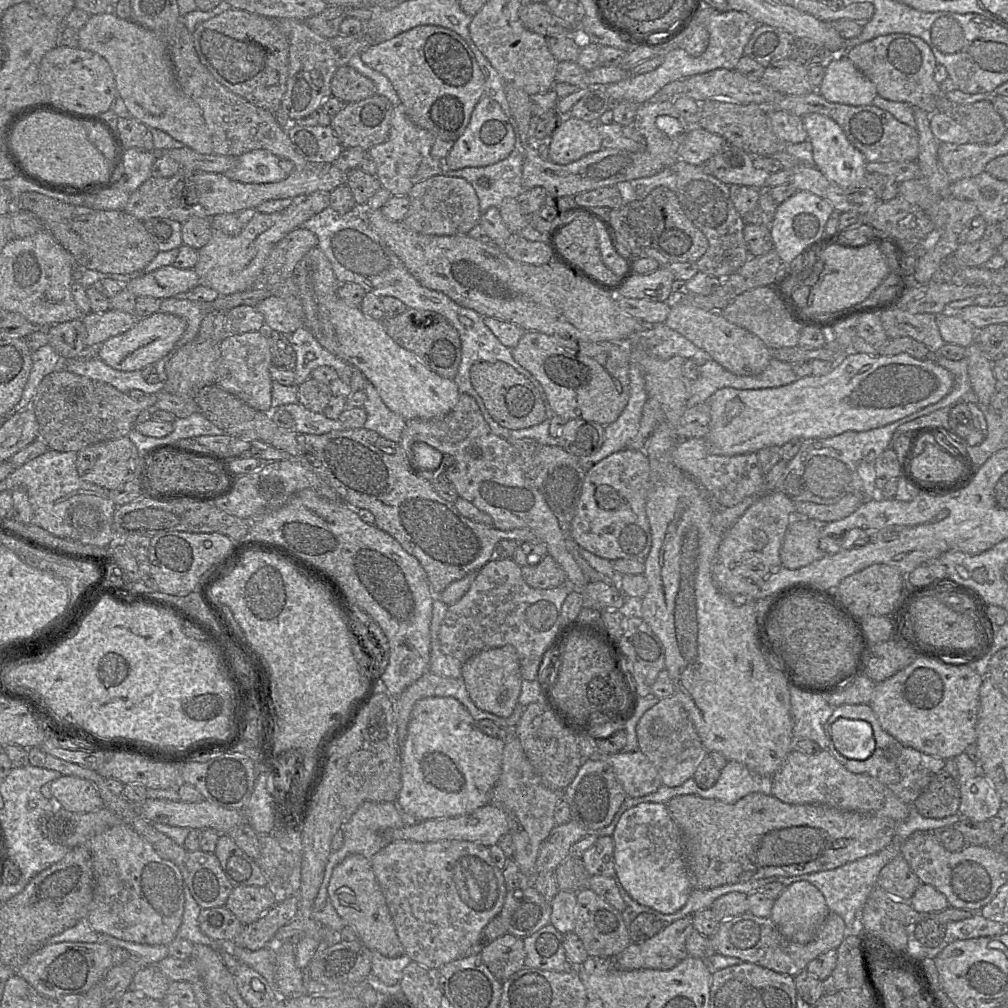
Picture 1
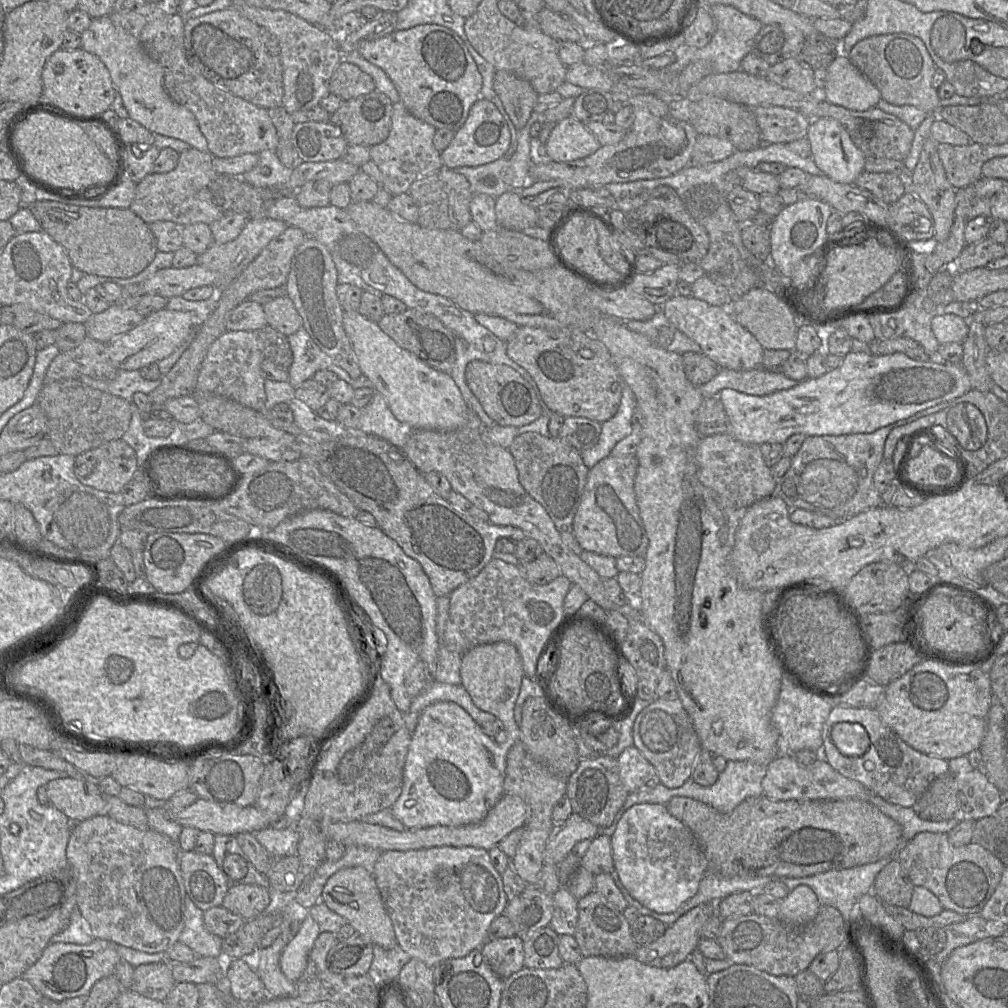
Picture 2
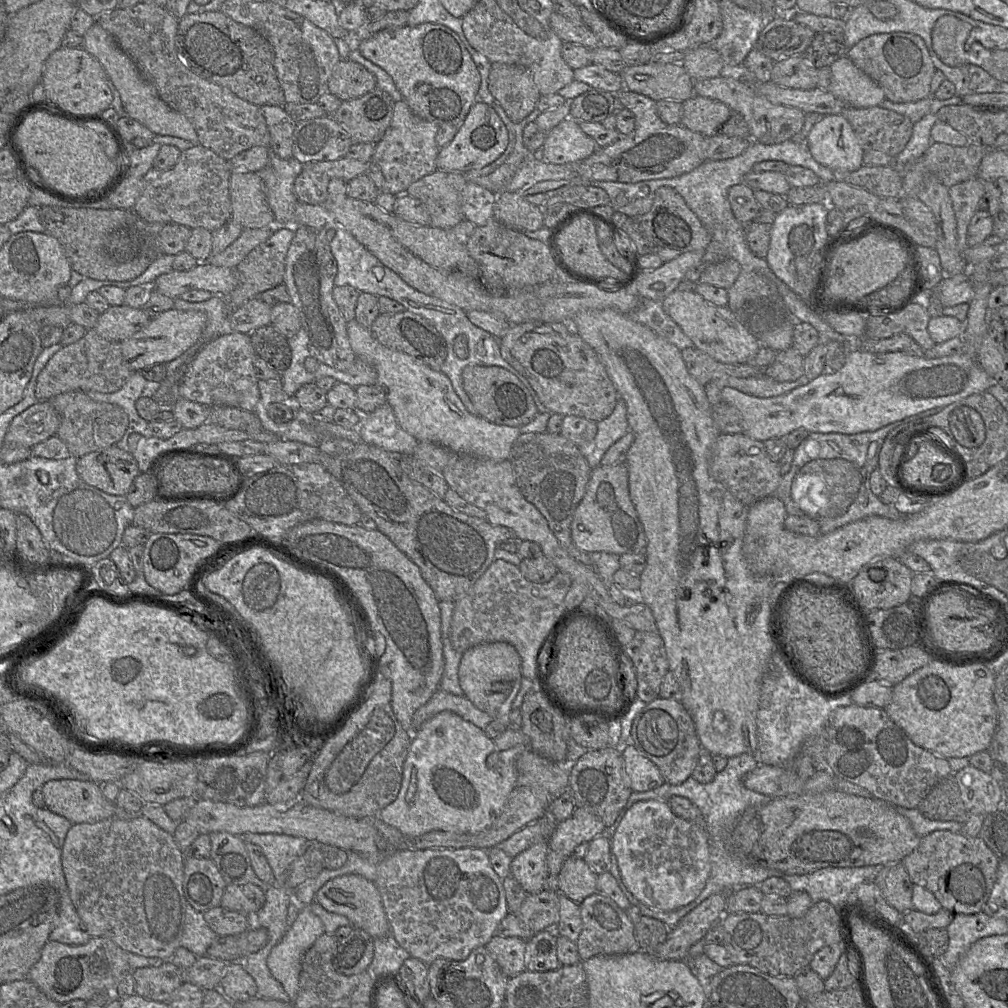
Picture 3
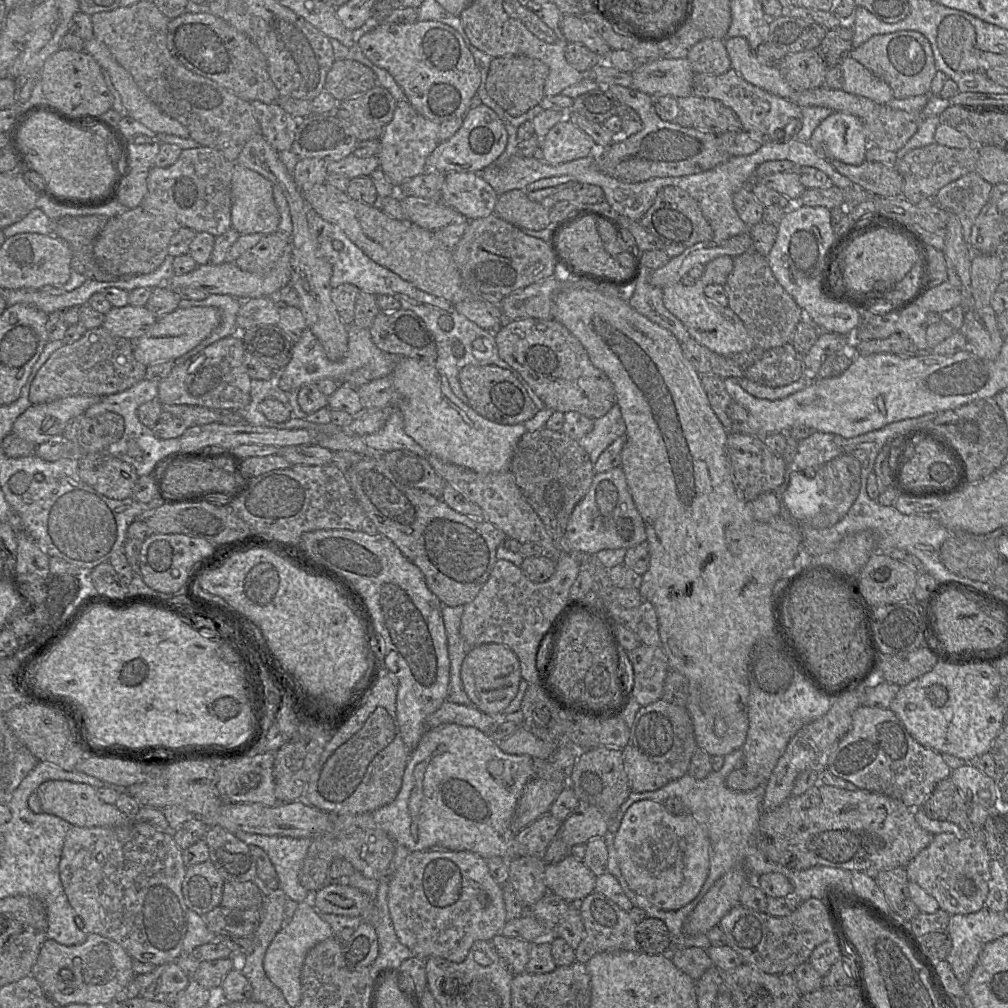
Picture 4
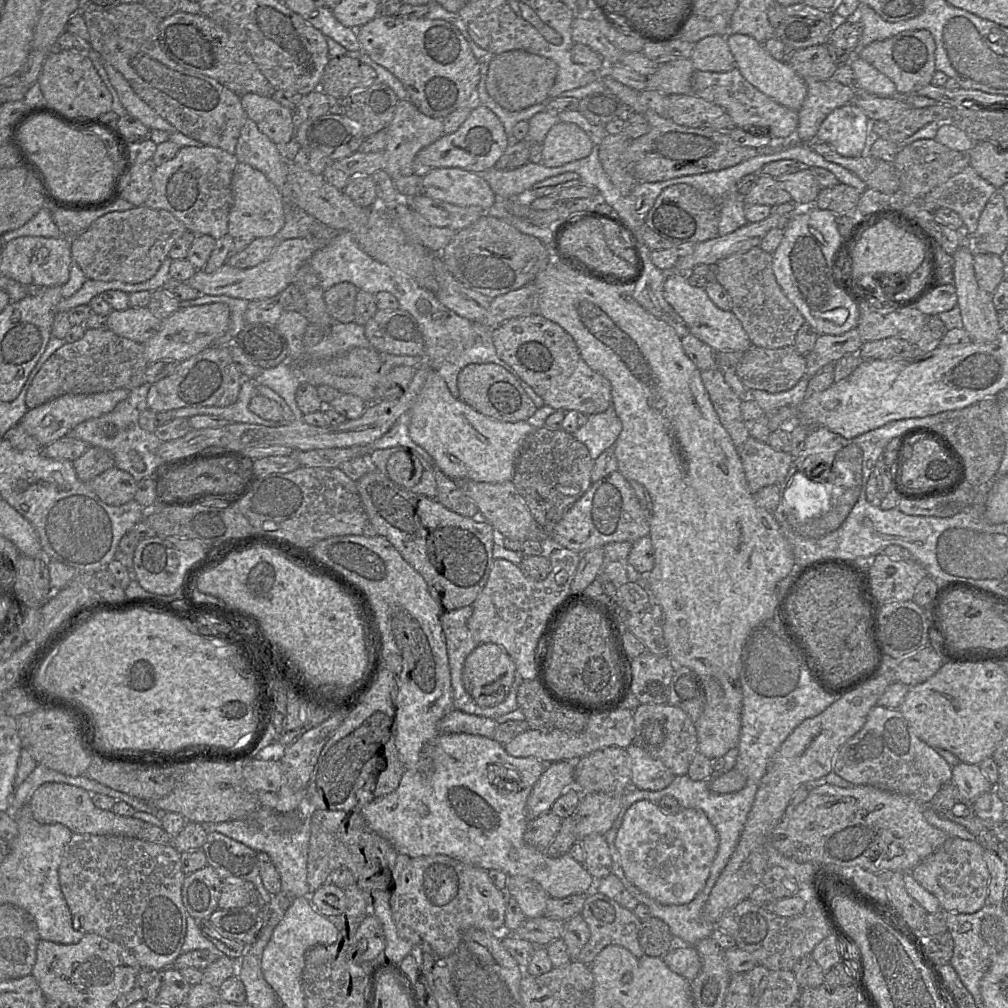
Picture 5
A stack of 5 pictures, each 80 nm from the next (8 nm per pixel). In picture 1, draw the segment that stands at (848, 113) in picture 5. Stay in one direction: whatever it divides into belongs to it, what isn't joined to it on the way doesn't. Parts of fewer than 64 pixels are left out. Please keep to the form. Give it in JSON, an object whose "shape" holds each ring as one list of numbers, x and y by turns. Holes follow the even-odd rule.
{"shape":[[818,113,805,115,802,121,808,141,812,145,813,160,818,171,842,188,863,186,867,174,866,160,863,154,849,142,842,128,834,120]]}

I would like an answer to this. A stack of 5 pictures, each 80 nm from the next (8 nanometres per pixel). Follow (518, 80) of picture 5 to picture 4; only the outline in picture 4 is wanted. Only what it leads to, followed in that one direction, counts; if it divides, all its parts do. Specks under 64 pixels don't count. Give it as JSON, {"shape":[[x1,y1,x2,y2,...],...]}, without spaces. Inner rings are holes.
{"shape":[[527,56,493,58,486,79,486,91,503,110,513,117,518,117,539,105,544,98,544,85,548,74,548,66,535,58]]}

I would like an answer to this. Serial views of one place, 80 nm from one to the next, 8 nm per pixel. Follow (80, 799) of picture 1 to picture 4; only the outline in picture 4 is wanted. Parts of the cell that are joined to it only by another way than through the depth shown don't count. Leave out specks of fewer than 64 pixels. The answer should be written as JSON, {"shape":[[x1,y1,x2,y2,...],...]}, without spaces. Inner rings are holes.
{"shape":[[50,780,42,783,35,791,42,812,57,816,72,826,78,827,112,827,131,824,135,819,128,817,116,805,102,801,96,789,88,784,70,781]]}

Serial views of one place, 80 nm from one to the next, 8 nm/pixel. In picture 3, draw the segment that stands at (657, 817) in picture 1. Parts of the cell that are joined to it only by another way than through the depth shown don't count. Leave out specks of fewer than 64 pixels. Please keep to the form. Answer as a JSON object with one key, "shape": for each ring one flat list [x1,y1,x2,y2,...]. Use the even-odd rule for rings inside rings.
{"shape":[[635,802,625,812,610,842,625,886,636,899,653,909,673,911,689,904,700,894,709,877,710,852,706,826,700,827,676,816,667,802]]}

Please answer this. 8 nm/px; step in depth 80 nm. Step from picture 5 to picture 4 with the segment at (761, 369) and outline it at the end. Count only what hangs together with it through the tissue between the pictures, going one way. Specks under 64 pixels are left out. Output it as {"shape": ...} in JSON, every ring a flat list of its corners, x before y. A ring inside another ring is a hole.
{"shape":[[792,344,768,349,757,362,744,370,743,377,773,388,789,385,803,377,803,356]]}

